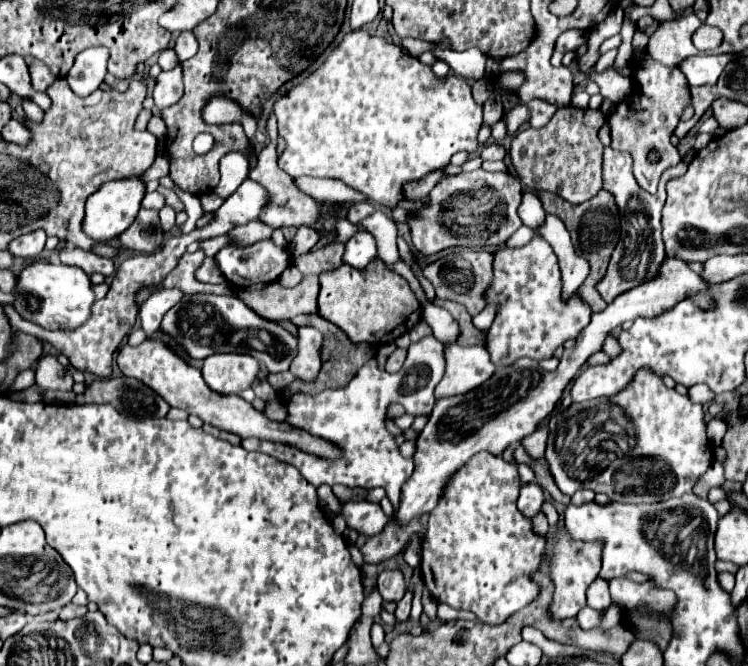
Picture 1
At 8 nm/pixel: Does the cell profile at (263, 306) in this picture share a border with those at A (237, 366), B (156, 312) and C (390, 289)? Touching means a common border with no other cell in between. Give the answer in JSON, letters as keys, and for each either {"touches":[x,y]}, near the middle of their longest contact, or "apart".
{"A":"apart","B":"apart","C":{"touches":[318,293]}}

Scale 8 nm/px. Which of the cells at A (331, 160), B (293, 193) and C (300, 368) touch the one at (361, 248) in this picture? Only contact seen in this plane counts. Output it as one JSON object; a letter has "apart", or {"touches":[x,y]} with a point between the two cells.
{"A":"apart","B":"apart","C":"apart"}

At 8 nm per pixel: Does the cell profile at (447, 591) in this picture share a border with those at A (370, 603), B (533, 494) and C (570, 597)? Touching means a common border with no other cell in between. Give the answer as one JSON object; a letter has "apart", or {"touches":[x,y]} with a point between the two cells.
{"A":"apart","B":{"touches":[518,507]},"C":{"touches":[546,549]}}

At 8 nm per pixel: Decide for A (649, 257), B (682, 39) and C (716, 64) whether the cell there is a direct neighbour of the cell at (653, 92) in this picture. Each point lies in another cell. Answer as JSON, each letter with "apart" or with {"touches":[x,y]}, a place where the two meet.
{"A":{"touches":[632,171]},"B":{"touches":[664,64]},"C":{"touches":[684,75]}}

